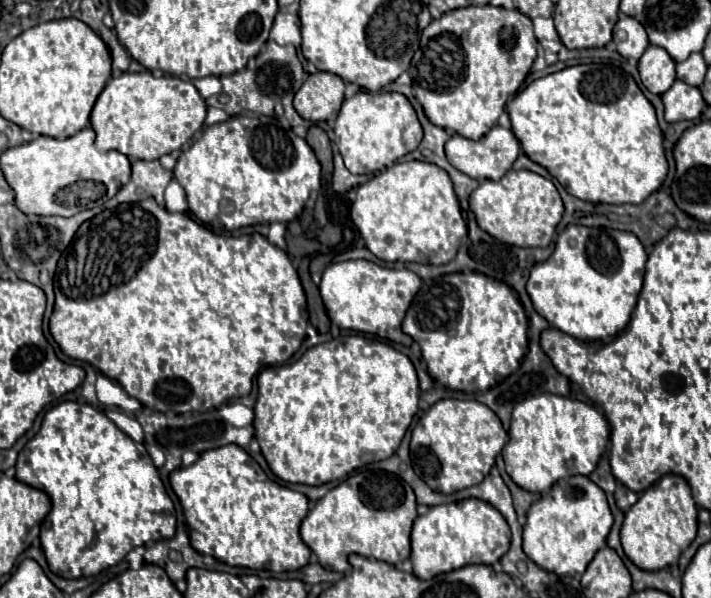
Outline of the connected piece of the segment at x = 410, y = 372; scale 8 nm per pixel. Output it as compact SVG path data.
M343 335L343 337L337 337L333 341L327 341L327 343L321 343L321 345L315 345L311 347L299 361L295 363L285 363L285 365L271 365L271 367L265 367L259 377L257 377L257 385L259 385L259 395L257 395L257 403L255 403L255 421L253 421L253 427L255 427L255 437L261 445L261 453L263 457L267 459L269 463L269 469L283 481L287 483L303 483L303 485L323 485L323 483L329 483L329 481L337 481L337 479L343 479L347 477L351 471L367 465L367 463L373 463L373 461L383 461L387 457L391 457L405 431L409 429L415 413L417 413L417 403L419 403L419 379L417 379L417 373L415 373L415 367L413 363L409 361L407 355L403 355L401 351L393 349L391 345L375 339L375 337L369 337L369 335Z

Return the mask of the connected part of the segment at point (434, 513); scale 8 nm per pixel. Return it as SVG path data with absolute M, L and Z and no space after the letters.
M469 497L469 499L463 499L463 501L429 507L429 511L425 515L419 515L415 519L413 531L411 531L413 573L419 579L433 579L435 575L449 573L449 571L461 569L465 565L493 565L509 549L509 537L511 537L511 531L509 531L509 525L507 525L505 517L491 503L487 503L483 499Z

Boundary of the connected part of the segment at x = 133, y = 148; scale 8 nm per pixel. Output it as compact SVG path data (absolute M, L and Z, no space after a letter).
M149 71L123 73L109 79L101 91L93 111L91 125L95 131L95 147L99 151L119 151L137 159L159 159L165 153L183 149L203 127L207 103L189 79L155 77Z

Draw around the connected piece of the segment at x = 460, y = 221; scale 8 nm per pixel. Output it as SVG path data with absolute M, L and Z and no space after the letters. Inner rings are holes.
M401 161L389 169L375 175L371 181L357 187L357 199L351 207L351 221L359 229L361 237L367 243L367 249L383 261L415 261L429 265L449 263L461 239L467 235L467 225L461 215L459 199L453 191L453 183L441 167L427 161Z

